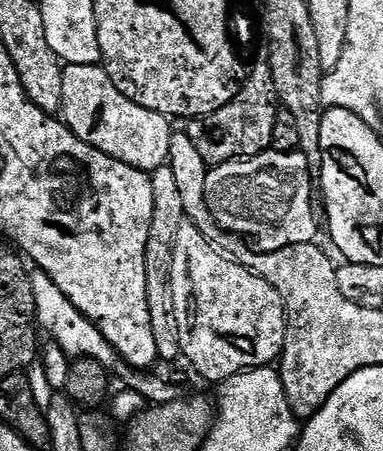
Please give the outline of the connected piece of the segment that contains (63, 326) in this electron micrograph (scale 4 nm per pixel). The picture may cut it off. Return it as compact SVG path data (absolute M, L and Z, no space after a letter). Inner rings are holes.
M35 267L29 271L29 280L32 283L32 292L35 294L36 299L36 311L37 311L37 323L38 326L45 332L50 333L49 336L56 345L60 346L62 351L71 359L85 358L99 361L105 368L107 368L114 376L117 376L124 382L123 385L130 391L137 392L139 395L146 399L146 402L157 406L159 404L171 404L179 399L184 399L187 391L181 386L165 381L161 377L157 377L153 374L141 369L134 369L128 364L121 363L120 355L114 350L113 346L103 337L99 328L94 325L85 315L79 313L77 309L71 304L71 301L67 300L66 295L53 281L50 279L50 275L45 270Z

